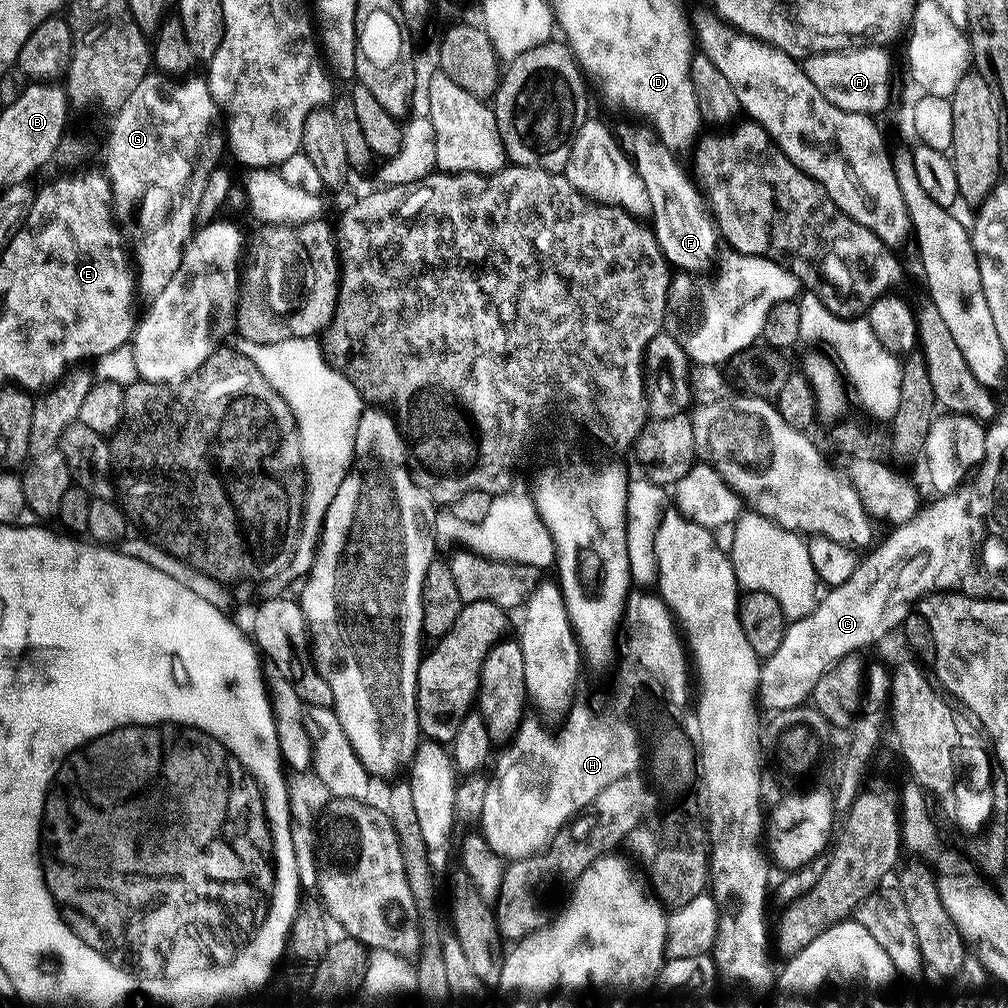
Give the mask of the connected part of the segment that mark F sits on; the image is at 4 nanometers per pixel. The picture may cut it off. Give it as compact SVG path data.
M640 124L622 125L620 132L618 128L618 139L621 148L636 165L642 182L646 182L646 190L650 190L650 224L656 233L656 241L673 269L687 274L700 272L711 266L712 259L714 264L718 256L718 233L710 209L693 177L686 168L684 173L683 166L676 161L677 153L666 147L651 127Z

